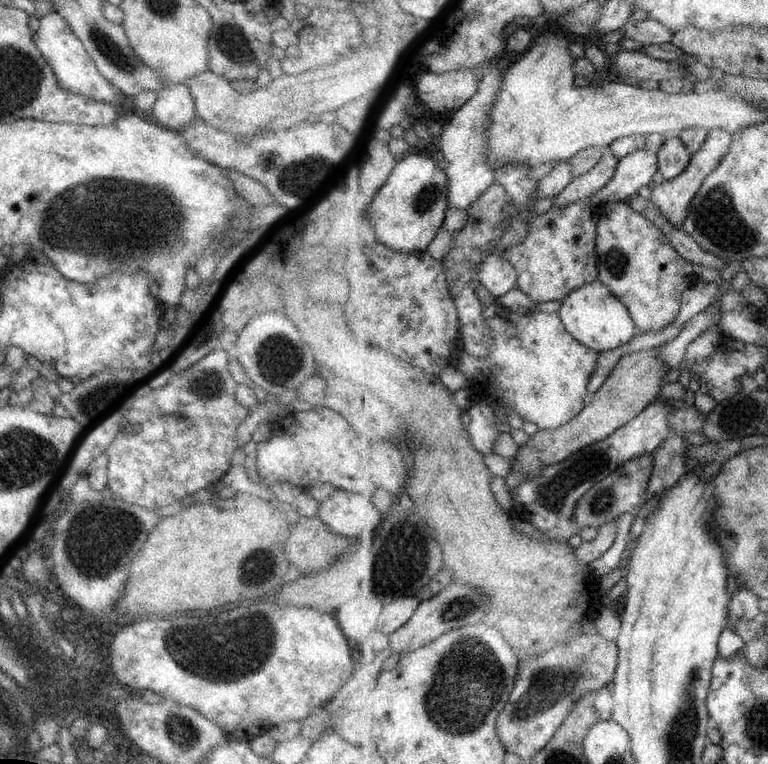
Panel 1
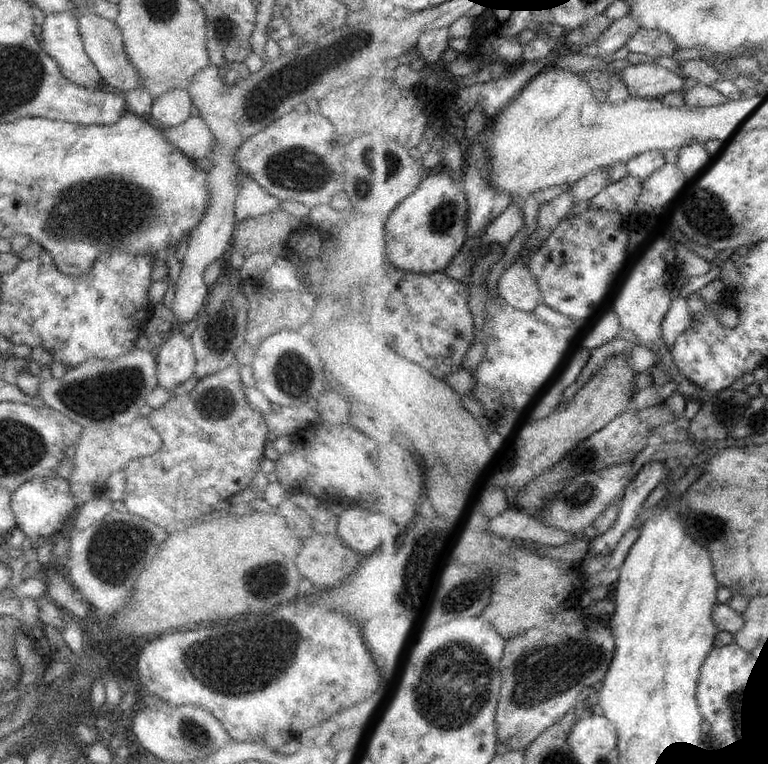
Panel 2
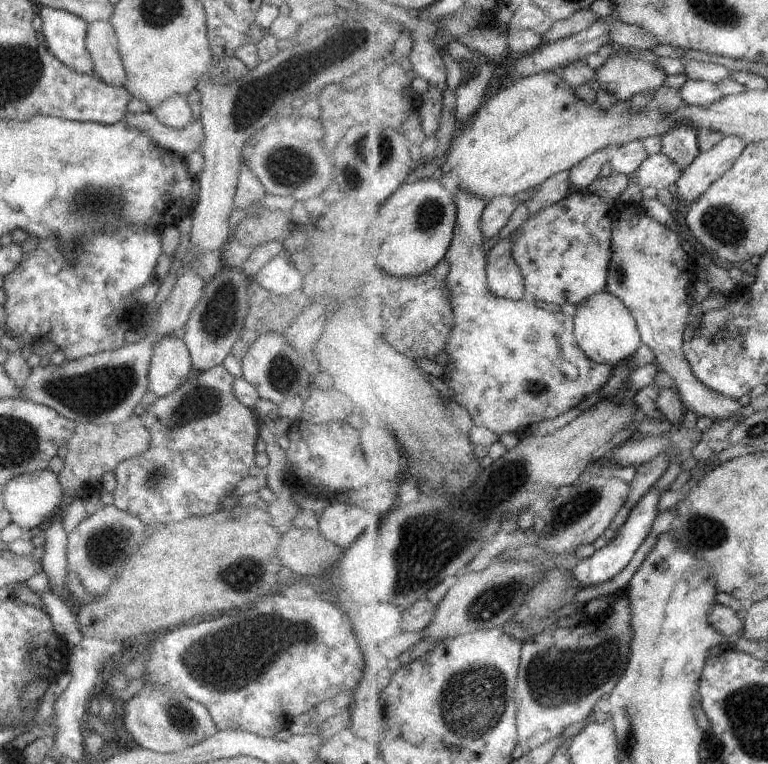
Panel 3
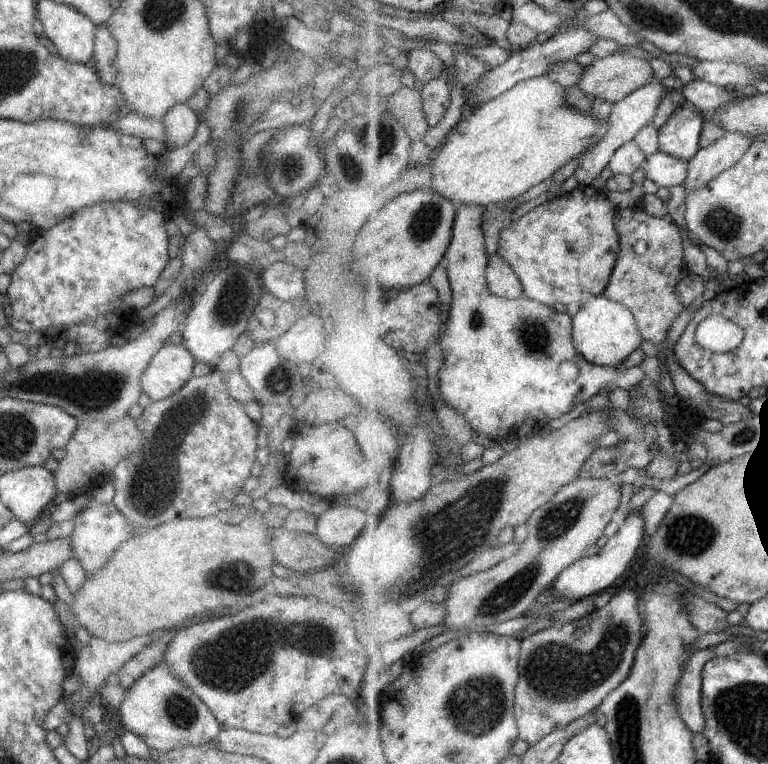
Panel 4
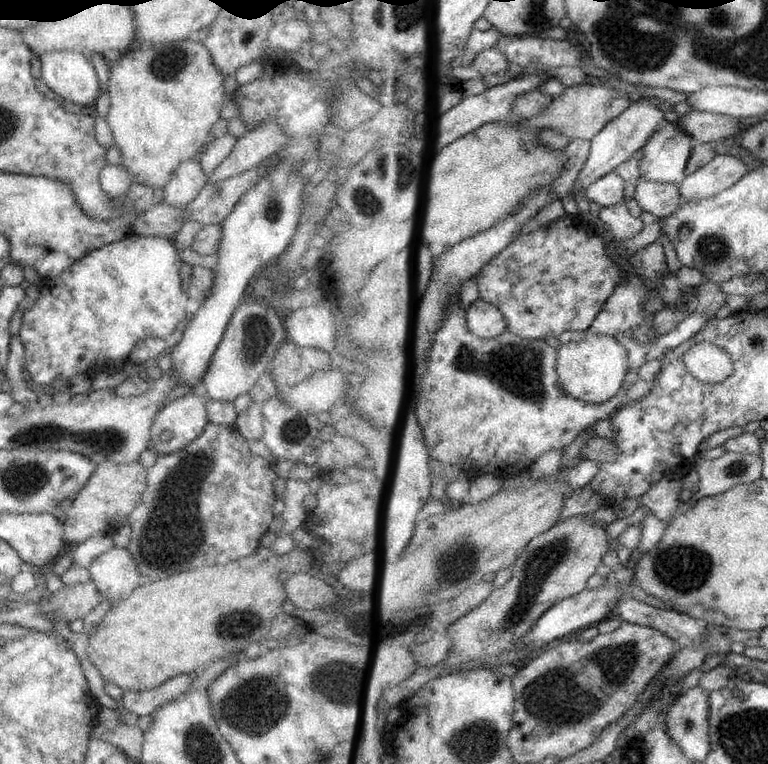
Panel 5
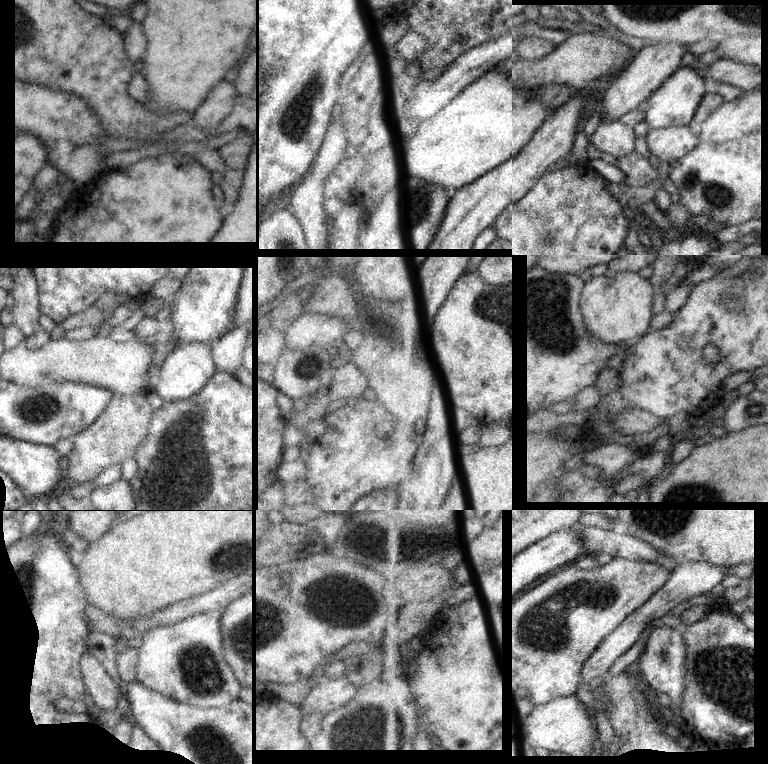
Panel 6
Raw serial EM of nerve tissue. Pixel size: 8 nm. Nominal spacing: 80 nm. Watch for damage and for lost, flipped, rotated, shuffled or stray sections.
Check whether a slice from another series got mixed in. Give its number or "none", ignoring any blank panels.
none

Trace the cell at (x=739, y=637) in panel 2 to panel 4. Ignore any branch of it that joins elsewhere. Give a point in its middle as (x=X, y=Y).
(x=763, y=617)

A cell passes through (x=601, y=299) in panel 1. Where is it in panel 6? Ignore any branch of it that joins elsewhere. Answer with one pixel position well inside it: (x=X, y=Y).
(x=619, y=305)

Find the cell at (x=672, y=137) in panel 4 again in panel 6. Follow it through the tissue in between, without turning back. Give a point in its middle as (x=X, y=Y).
(x=676, y=103)

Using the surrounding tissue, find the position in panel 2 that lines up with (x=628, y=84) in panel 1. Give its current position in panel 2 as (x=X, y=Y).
(x=647, y=97)

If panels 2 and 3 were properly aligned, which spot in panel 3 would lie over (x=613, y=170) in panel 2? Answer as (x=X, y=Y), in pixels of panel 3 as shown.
(x=600, y=162)

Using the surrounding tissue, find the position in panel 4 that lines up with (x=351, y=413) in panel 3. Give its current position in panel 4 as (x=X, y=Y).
(x=351, y=413)

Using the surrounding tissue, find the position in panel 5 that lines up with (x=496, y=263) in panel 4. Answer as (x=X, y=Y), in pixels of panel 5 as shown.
(x=479, y=297)

